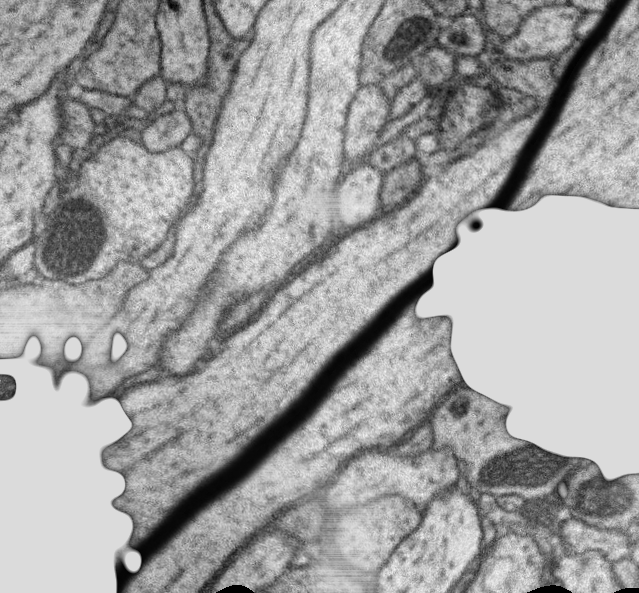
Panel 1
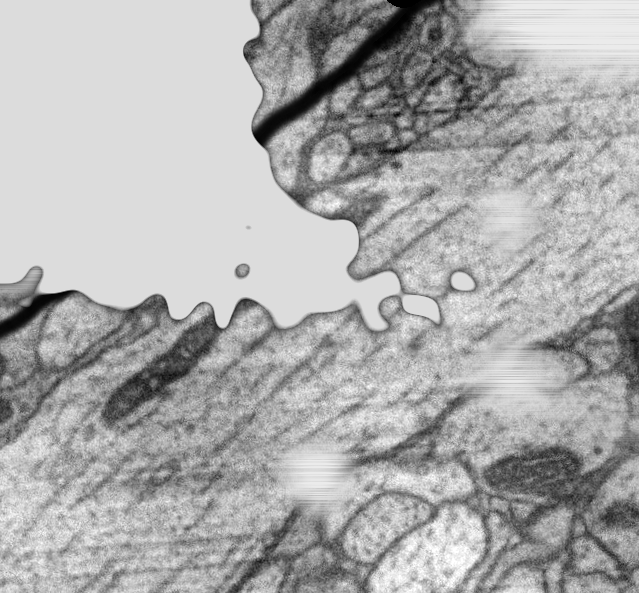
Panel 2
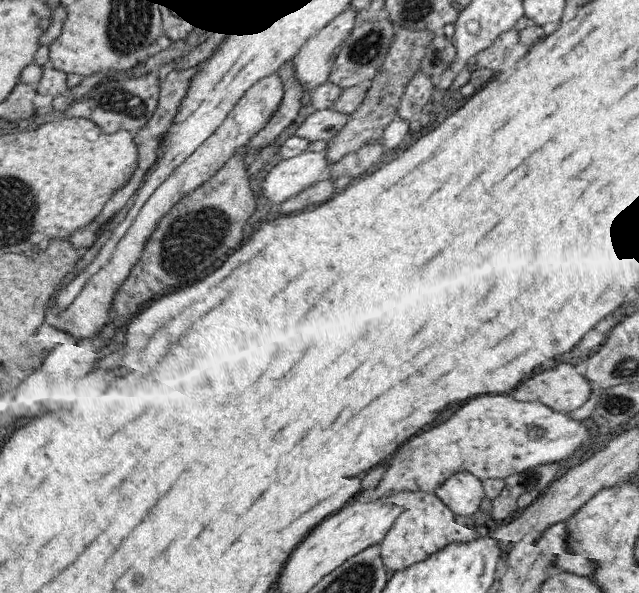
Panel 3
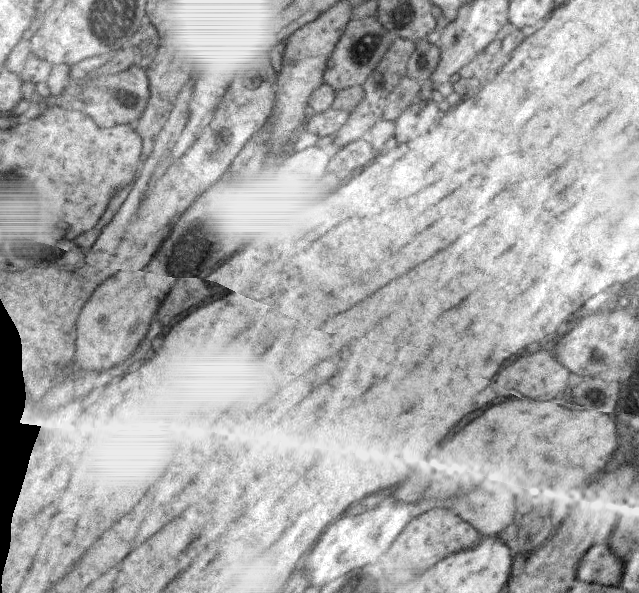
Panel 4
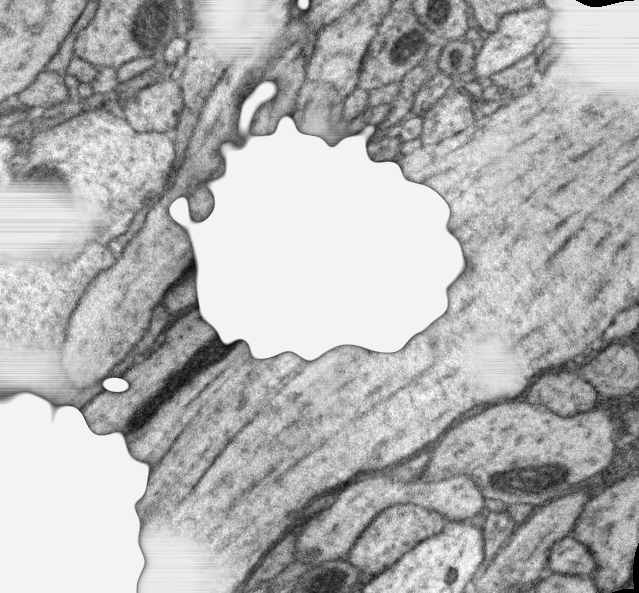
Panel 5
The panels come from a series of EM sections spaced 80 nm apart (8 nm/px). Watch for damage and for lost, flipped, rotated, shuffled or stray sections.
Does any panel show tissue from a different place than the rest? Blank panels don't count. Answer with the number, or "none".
none

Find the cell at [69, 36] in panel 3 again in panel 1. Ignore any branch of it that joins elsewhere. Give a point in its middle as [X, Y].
[131, 52]

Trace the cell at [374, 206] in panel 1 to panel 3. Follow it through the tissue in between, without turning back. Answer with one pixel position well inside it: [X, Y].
[294, 173]

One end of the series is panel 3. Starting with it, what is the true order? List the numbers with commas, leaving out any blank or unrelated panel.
3, 4, 5, 2, 1

